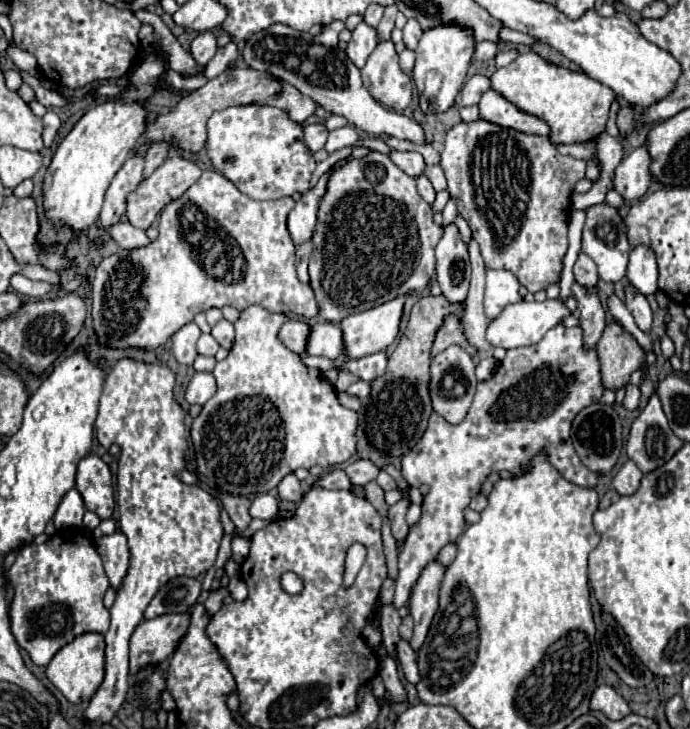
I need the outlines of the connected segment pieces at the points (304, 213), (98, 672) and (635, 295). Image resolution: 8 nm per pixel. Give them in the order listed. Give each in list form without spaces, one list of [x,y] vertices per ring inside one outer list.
[[[325,173],[319,179],[317,187],[311,189],[309,193],[305,193],[299,199],[299,203],[295,205],[295,209],[291,209],[291,213],[287,215],[287,229],[289,229],[295,245],[301,245],[303,241],[311,239],[311,233],[317,223],[317,207],[325,193],[325,187],[327,187],[327,177],[329,177],[329,173]]]
[[[83,633],[75,637],[69,645],[59,649],[45,671],[47,679],[65,695],[71,703],[81,703],[85,699],[91,699],[91,695],[99,689],[103,681],[103,635],[99,633]]]
[[[631,285],[627,287],[627,291],[625,291],[625,305],[627,305],[627,309],[631,311],[631,315],[635,317],[635,323],[637,323],[637,327],[641,329],[641,331],[645,331],[645,333],[649,333],[649,329],[651,329],[651,319],[653,319],[653,313],[651,313],[651,307],[649,307],[649,303],[647,303],[647,299],[637,291],[637,289],[633,289]]]

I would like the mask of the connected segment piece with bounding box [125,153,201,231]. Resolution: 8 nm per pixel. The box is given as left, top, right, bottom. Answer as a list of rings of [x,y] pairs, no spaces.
[[[179,153],[171,155],[159,169],[155,169],[155,173],[147,179],[143,179],[129,195],[127,195],[127,209],[125,209],[125,215],[127,215],[127,221],[131,225],[135,225],[137,229],[143,229],[147,231],[155,219],[159,217],[159,213],[175,199],[179,199],[197,179],[201,177],[201,169],[197,167],[197,163],[189,161],[189,159],[183,159]]]

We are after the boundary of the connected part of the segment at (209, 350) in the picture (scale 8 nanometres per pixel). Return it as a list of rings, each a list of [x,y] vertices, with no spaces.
[[[201,335],[199,337],[199,341],[197,341],[197,353],[199,355],[213,357],[217,353],[217,349],[219,349],[219,343],[211,335]]]

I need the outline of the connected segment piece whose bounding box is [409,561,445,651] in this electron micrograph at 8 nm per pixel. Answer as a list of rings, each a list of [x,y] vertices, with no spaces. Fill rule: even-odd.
[[[431,561],[421,577],[417,579],[413,591],[411,591],[411,599],[409,599],[409,611],[411,617],[415,621],[415,633],[409,641],[409,645],[413,647],[413,651],[419,651],[419,647],[425,641],[425,635],[429,631],[429,625],[433,621],[433,615],[437,611],[437,599],[439,599],[439,585],[443,579],[445,569],[437,563]]]

